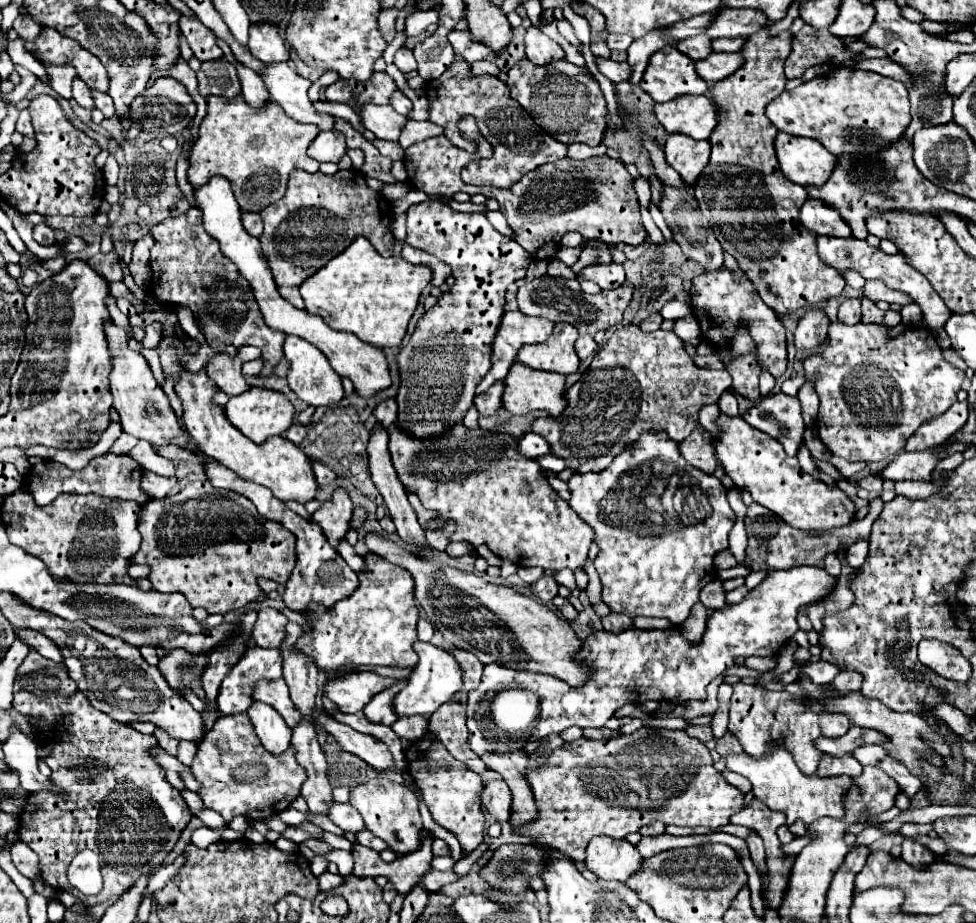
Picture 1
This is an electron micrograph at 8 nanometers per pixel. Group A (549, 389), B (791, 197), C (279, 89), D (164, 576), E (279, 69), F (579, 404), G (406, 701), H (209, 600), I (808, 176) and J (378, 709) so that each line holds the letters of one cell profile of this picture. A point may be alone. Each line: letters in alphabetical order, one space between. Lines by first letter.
A
B
C E
D H
F
G
I
J

